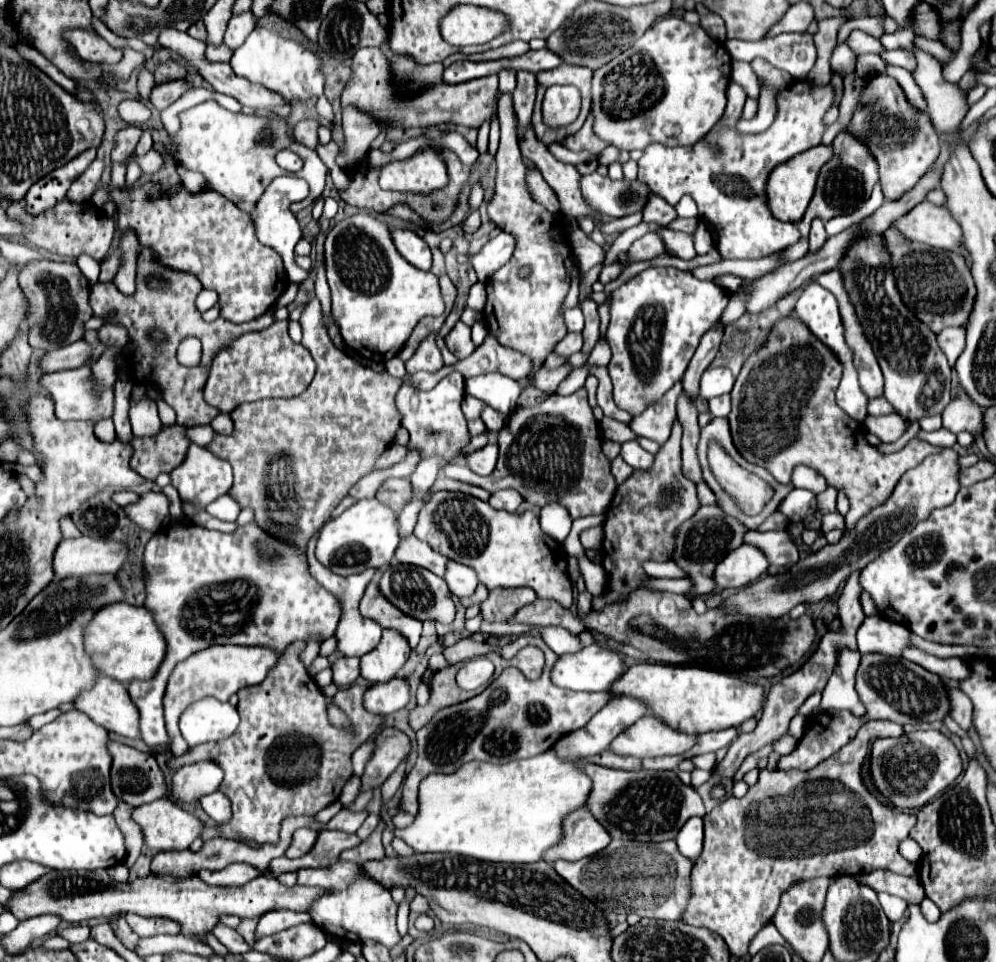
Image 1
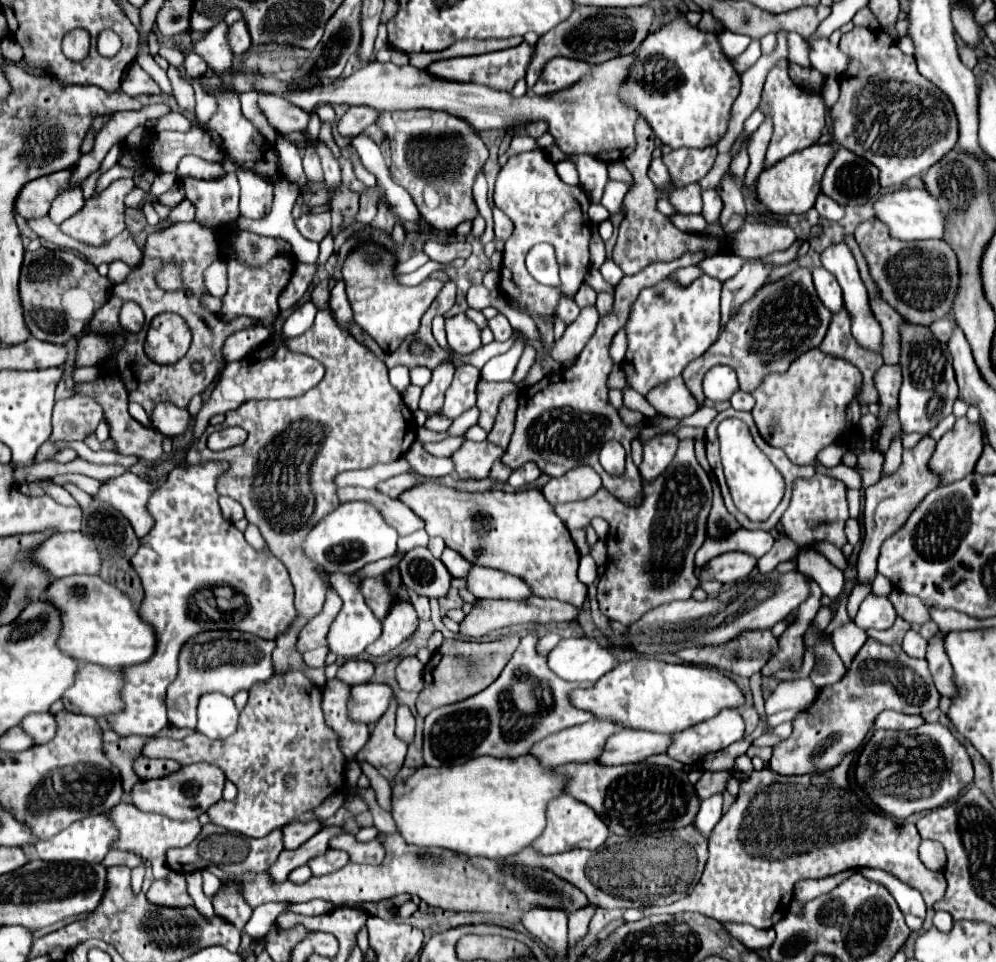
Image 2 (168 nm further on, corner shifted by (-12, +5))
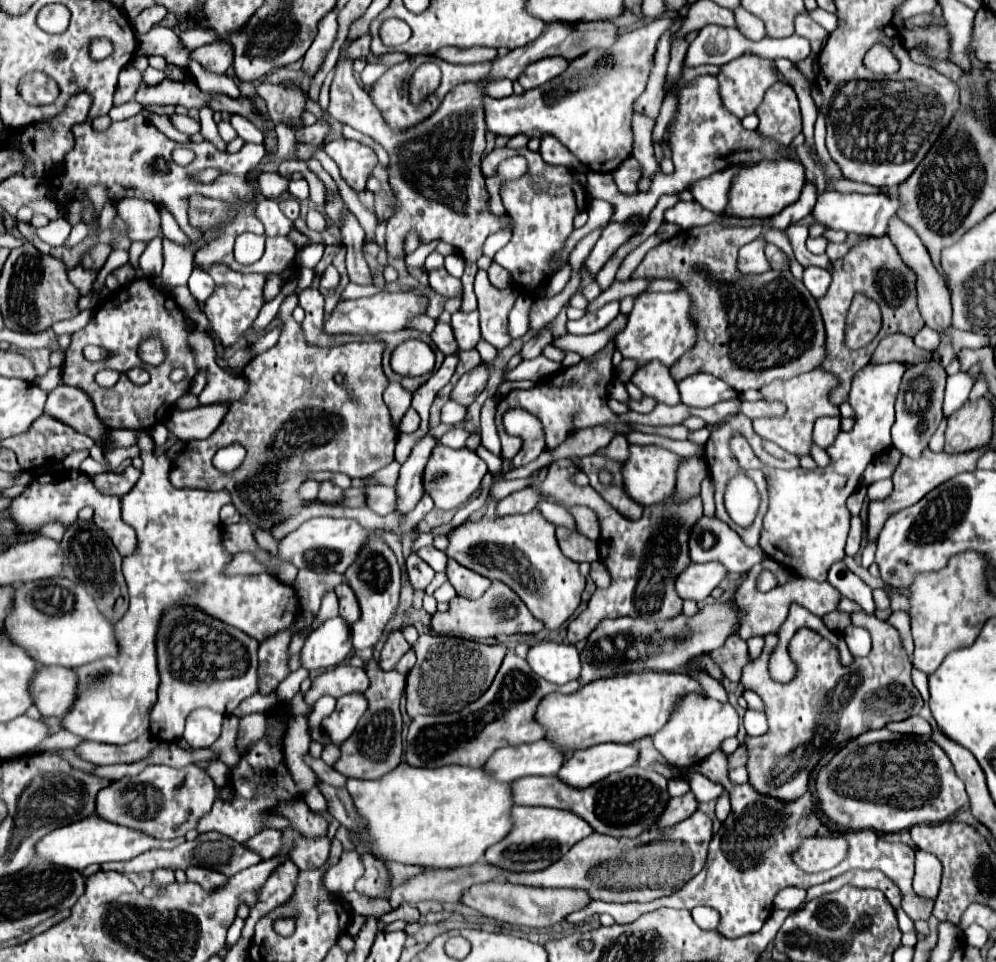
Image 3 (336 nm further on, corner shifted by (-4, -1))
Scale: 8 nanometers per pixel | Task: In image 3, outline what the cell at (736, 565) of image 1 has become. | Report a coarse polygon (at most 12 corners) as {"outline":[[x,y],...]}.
{"outline":[[719,562],[691,564],[677,578],[681,600],[705,600],[725,578]]}

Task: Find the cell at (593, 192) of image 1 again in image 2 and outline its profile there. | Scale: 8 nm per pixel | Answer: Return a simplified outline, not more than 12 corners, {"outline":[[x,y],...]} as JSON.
{"outline":[[587,154],[573,156],[579,186],[599,204],[609,182],[607,164]]}

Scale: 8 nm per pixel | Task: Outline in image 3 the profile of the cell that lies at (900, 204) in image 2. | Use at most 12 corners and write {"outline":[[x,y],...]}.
{"outline":[[825,190],[811,216],[853,234],[885,236],[899,208],[881,194]]}

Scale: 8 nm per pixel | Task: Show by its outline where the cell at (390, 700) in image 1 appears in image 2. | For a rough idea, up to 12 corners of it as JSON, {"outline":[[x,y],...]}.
{"outline":[[365,682],[351,688],[349,716],[377,722],[389,708],[393,688]]}

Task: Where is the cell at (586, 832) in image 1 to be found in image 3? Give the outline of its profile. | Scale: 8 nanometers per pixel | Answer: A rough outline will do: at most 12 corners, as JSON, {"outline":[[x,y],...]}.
{"outline":[[513,806],[513,830],[483,860],[551,866],[593,828],[577,814]]}

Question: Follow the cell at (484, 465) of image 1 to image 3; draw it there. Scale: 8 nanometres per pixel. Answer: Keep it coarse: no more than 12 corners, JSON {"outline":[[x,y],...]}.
{"outline":[[433,448],[425,494],[439,510],[463,506],[487,474],[467,448]]}

